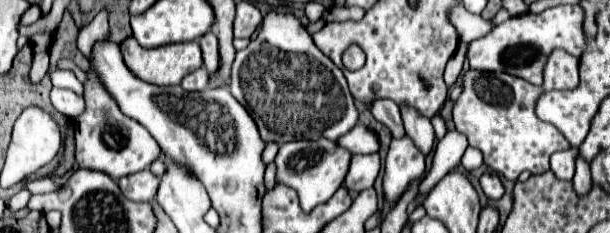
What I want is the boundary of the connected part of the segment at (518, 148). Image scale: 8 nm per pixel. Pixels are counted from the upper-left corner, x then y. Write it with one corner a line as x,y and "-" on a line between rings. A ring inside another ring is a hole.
562,50
552,52
552,56
548,60
548,66
544,70
542,86
534,86
534,84
530,84
522,78
514,78
514,76
502,74
502,72
466,70
464,76
462,76
462,94
454,104
452,118
454,118
456,130
462,132
468,138
468,144
478,148
484,154
484,164
488,168
492,168
494,172
502,174
506,180
516,182
516,178
524,170
528,170
530,174
542,174
542,172
550,170
550,164
548,164
550,154
570,148
570,144
566,142
562,132
558,132
558,128
554,128
554,124
542,122
534,114
534,104
536,104
538,94
542,94
546,90
562,90
562,88
576,88
576,86
578,86
578,58
574,58
574,56
570,56
568,52
562,52

